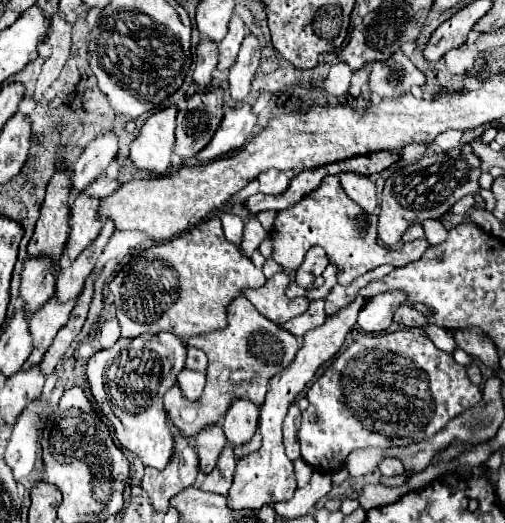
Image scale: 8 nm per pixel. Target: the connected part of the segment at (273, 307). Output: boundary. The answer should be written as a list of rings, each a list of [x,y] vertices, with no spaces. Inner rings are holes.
[[[283,273],[273,275],[267,279],[267,283],[259,289],[243,289],[243,297],[247,297],[261,315],[269,317],[275,323],[285,323],[295,315],[301,315],[309,307],[307,297],[295,297],[289,299],[285,295],[285,289],[289,285],[289,279]]]

